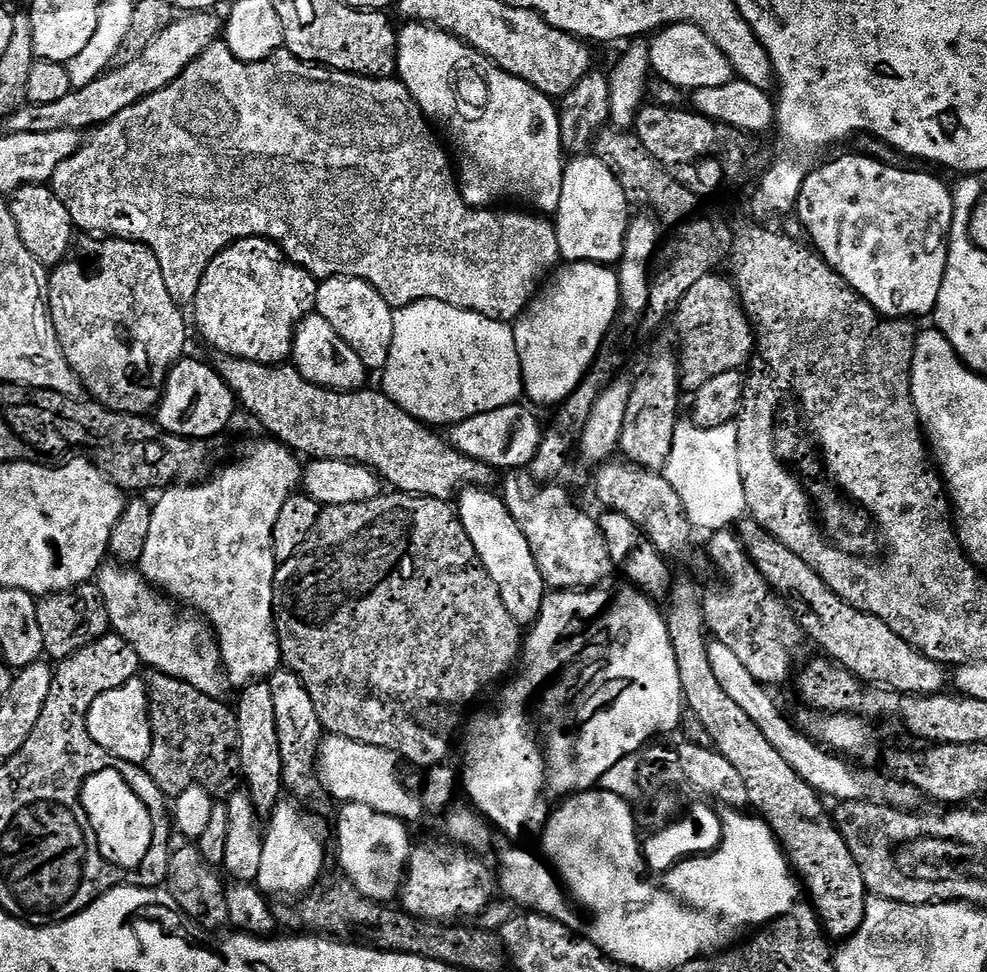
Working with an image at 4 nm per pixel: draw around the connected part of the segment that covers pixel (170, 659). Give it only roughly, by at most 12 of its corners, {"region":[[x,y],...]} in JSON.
{"region":[[132,566],[94,583],[109,629],[141,665],[221,695],[220,641],[207,620]]}

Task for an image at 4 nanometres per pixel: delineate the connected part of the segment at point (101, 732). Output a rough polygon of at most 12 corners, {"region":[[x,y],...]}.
{"region":[[148,686],[98,694],[88,733],[122,762],[147,765]]}

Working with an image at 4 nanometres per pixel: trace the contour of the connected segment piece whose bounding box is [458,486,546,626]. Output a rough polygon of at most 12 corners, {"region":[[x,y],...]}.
{"region":[[461,491],[458,515],[510,618],[531,626],[546,589],[499,495]]}

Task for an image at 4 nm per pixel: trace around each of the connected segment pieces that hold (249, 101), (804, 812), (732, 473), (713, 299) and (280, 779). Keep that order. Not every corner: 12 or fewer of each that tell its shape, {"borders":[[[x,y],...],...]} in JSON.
{"borders":[[[211,44],[50,187],[170,298],[263,236],[515,321],[556,225],[472,208],[398,78]],[[677,575],[668,633],[687,711],[746,778],[825,933],[870,893],[833,813],[726,695],[702,588]],[[735,426],[673,446],[662,474],[704,534],[748,511]],[[727,275],[698,278],[670,320],[680,386],[753,358],[752,321]],[[239,689],[240,776],[267,818],[285,791],[274,693]]]}

